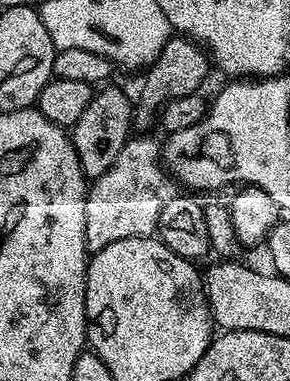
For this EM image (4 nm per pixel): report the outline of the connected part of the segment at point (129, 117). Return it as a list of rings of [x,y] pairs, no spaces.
[[[113,85],[98,89],[91,104],[87,104],[87,109],[83,111],[83,116],[79,116],[79,120],[71,127],[73,147],[79,156],[81,171],[89,180],[103,176],[103,172],[115,164],[119,152],[123,152],[123,144],[129,141],[135,126],[134,99],[129,99],[119,87]]]

